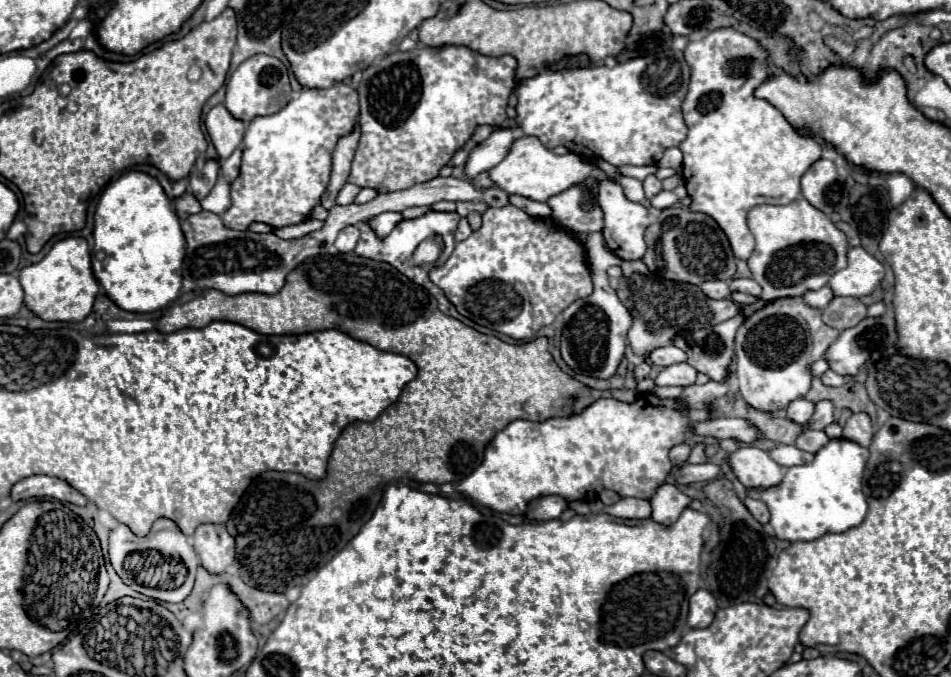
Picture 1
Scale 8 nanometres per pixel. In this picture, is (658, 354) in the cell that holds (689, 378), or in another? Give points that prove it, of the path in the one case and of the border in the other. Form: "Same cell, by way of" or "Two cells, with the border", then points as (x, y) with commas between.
Two cells, with the border (659, 368), (668, 367), (669, 365), (675, 365), (675, 363), (687, 362)

